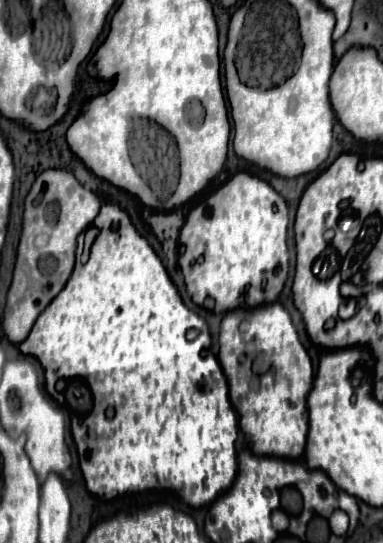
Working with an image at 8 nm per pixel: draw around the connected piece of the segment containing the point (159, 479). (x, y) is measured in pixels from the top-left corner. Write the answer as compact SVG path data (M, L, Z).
M104 203L102 205L102 209L100 209L100 213L98 213L98 217L94 219L94 227L98 227L98 231L100 231L100 235L96 237L96 241L94 241L94 245L92 245L92 255L90 255L90 259L88 259L88 263L86 265L80 265L74 273L72 273L72 277L70 277L70 281L66 283L66 287L54 297L54 301L46 307L46 311L36 319L36 323L34 323L34 327L32 327L32 331L30 331L30 335L26 337L26 341L22 341L18 347L20 347L20 351L24 353L24 355L30 355L30 357L36 357L38 361L40 361L40 365L42 365L42 369L44 369L44 379L46 379L46 391L48 391L48 395L56 401L56 403L62 403L64 407L66 407L66 403L64 403L64 393L62 391L58 391L58 381L60 379L74 379L74 377L78 377L78 379L88 379L88 387L92 387L92 393L94 393L94 405L92 405L92 411L80 421L80 423L74 423L74 425L80 425L80 427L72 427L72 437L74 437L74 443L76 443L76 447L78 447L78 457L80 457L80 469L82 469L82 473L84 473L84 481L86 481L86 487L88 487L88 491L92 493L92 495L96 495L96 497L104 497L104 499L112 499L112 497L118 497L118 495L124 495L124 493L130 493L130 491L148 491L148 489L158 489L158 487L170 487L170 489L174 489L174 491L184 491L184 503L188 503L190 507L194 507L194 509L200 509L200 507L204 507L204 505L210 505L212 501L216 501L232 483L234 483L234 479L236 479L236 467L238 467L238 459L236 459L236 439L238 439L238 419L236 419L236 411L232 409L232 403L230 403L229 394L228 394L228 383L226 383L226 377L224 377L224 373L222 373L222 367L220 367L220 363L218 363L218 359L208 351L208 347L210 347L210 335L208 335L208 325L206 325L206 321L202 319L202 317L198 317L194 311L190 311L184 303L182 303L182 299L180 299L180 295L178 295L178 291L176 291L176 287L174 287L174 283L170 281L170 277L168 277L168 273L166 273L166 269L164 269L164 265L162 265L162 261L158 259L158 255L154 253L154 249L150 247L150 243L144 239L144 237L140 237L138 233L136 233L136 229L134 229L134 225L130 223L130 217L118 207L118 205L110 205L110 203Z

